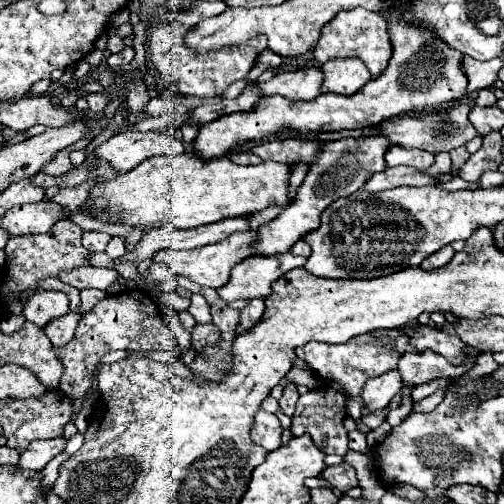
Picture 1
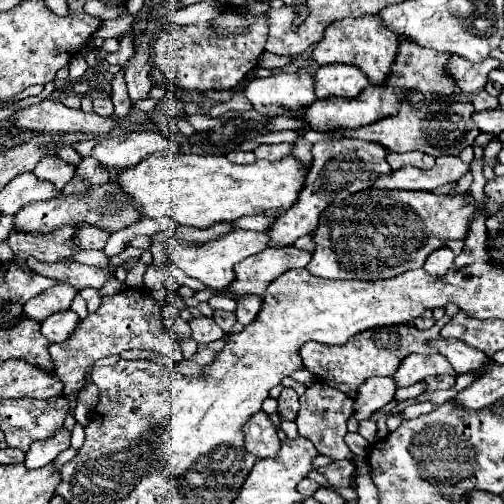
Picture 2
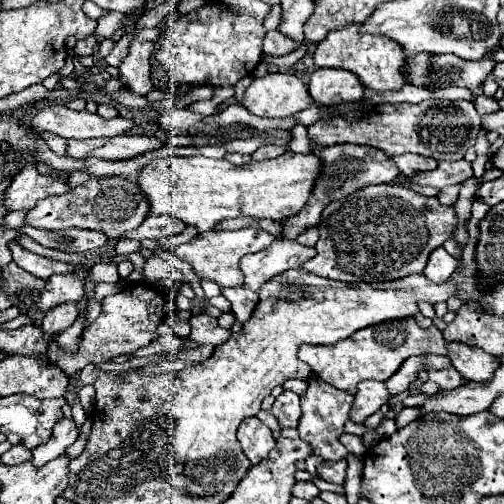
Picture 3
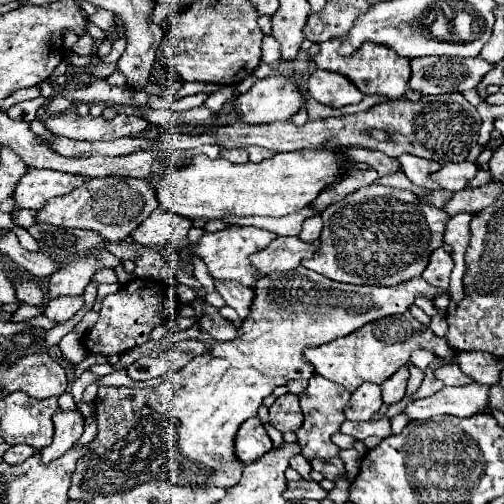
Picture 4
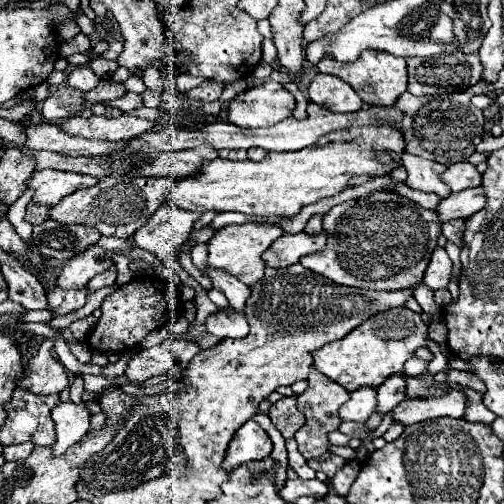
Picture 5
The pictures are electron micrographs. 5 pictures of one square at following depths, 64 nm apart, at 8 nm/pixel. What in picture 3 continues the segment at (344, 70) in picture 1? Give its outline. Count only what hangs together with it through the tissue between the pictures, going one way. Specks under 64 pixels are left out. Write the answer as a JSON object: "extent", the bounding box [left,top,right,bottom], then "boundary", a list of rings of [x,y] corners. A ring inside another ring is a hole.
{"extent":[308,68,364,104],"boundary":[[[318,68],[308,82],[310,96],[318,104],[344,104],[358,102],[364,96],[364,84],[360,84],[358,76],[352,72],[344,72],[342,68]]]}

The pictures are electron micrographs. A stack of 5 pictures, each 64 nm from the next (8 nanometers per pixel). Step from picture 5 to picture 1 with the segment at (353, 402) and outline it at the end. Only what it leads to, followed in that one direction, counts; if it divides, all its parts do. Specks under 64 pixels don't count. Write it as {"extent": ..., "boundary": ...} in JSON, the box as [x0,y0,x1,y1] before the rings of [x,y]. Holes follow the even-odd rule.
{"extent":[360,370,402,412],"boundary":[[[392,370],[392,372],[386,372],[384,376],[368,380],[368,384],[364,386],[364,392],[360,396],[362,396],[364,406],[368,406],[370,412],[376,412],[376,410],[386,408],[390,404],[390,400],[400,392],[400,388],[402,388],[400,372]]]}

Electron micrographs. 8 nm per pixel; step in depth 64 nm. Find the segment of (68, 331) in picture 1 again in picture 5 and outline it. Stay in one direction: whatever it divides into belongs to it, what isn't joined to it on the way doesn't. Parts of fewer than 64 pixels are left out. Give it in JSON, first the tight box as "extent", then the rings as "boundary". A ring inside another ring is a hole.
{"extent":[48,288,86,316],"boundary":[[[54,288],[48,292],[48,302],[52,316],[66,316],[86,304],[86,288],[82,290]]]}

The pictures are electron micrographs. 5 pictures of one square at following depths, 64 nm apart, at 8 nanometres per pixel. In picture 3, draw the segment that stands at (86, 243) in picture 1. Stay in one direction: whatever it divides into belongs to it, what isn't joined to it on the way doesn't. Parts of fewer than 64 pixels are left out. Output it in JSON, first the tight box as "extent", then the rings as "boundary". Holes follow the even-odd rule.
{"extent":[18,226,108,252],"boundary":[[[22,226],[18,234],[26,234],[46,248],[56,248],[62,252],[90,252],[106,244],[108,236],[96,230],[68,228],[68,230],[36,230],[32,226]]]}

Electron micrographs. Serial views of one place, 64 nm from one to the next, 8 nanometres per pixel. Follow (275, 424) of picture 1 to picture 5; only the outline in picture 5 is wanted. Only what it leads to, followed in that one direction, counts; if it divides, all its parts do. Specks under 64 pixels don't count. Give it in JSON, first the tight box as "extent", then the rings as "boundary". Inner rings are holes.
{"extent":[224,420,272,468],"boundary":[[[248,420],[242,428],[238,428],[236,436],[228,446],[228,454],[224,458],[224,468],[234,468],[246,464],[250,460],[262,460],[272,452],[272,442],[260,424]]]}

